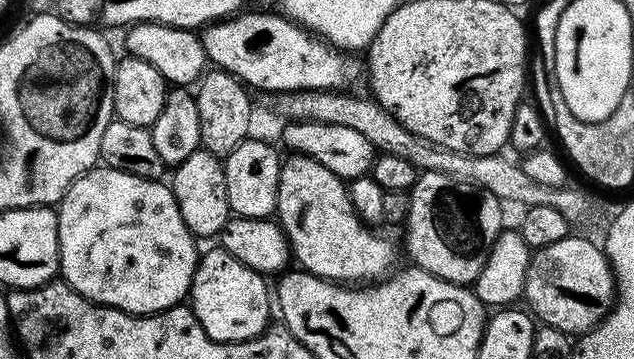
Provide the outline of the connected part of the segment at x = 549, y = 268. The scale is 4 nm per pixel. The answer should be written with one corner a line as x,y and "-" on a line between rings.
570,233
563,241
555,241
546,247
538,247
532,252
525,278
523,299
524,302
529,302
528,310
544,326
559,329
570,337
580,337
592,331
613,310
615,302
613,266
609,264
609,258
598,244
596,247
591,240
580,239
577,233

